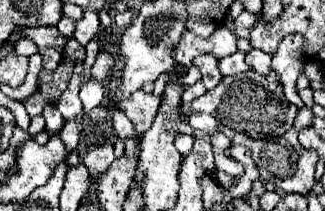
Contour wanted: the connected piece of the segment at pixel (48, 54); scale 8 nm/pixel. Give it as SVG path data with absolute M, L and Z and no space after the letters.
M37 26L37 28L17 28L17 34L33 40L43 58L43 68L55 72L57 64L63 60L63 48L67 44L67 36L63 36L57 26Z

